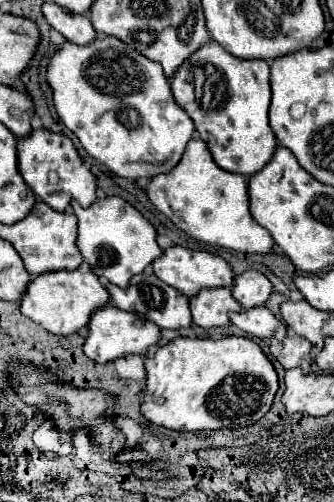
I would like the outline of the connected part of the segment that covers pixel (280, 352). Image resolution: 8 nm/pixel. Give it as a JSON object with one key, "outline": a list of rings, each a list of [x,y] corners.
{"outline":[[[287,335],[283,341],[271,339],[271,353],[273,357],[285,367],[301,367],[305,373],[311,371],[311,343],[299,335]]]}

